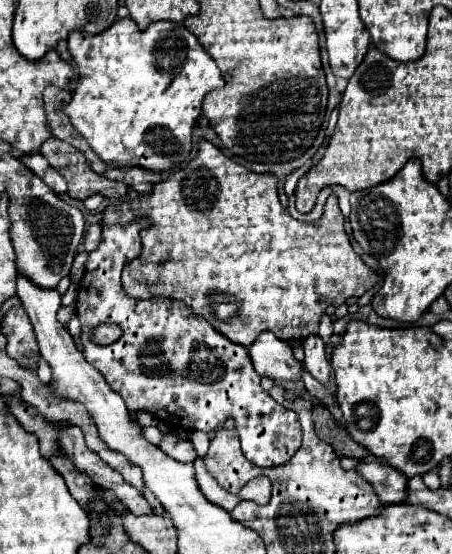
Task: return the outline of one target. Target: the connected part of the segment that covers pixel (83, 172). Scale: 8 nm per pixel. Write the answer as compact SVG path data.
M49 136L43 142L41 154L49 160L49 164L57 172L61 172L65 176L71 198L83 200L97 192L103 196L109 196L109 198L119 198L127 192L127 184L109 180L109 178L93 172L91 164L83 156L83 152L75 150L71 144L67 144L55 136Z

